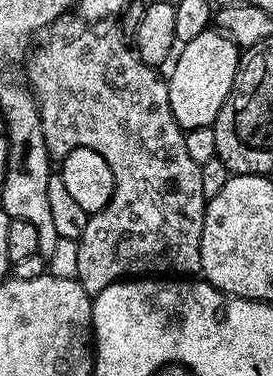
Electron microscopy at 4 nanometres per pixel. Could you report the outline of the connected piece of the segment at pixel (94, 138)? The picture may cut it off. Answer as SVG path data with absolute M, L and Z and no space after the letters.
M112 20L103 22L93 22L81 34L76 34L73 38L68 38L63 42L56 38L53 42L48 42L45 46L37 45L29 53L26 59L28 66L27 85L32 91L32 96L36 100L36 106L40 109L40 119L42 120L42 136L46 136L46 148L48 154L54 160L64 158L74 148L94 148L106 164L110 164L110 172L114 172L114 196L106 208L102 208L96 214L91 215L86 224L86 232L77 241L78 248L78 272L76 281L82 284L86 293L95 295L102 292L112 282L131 279L133 276L196 276L201 273L202 264L202 224L204 223L204 208L206 199L202 192L202 172L200 163L196 162L190 152L186 152L185 131L181 130L178 120L174 120L174 112L170 112L168 103L168 83L163 77L159 78L157 71L151 66L147 66L136 57L135 49L124 43L124 34L116 27L117 23Z

